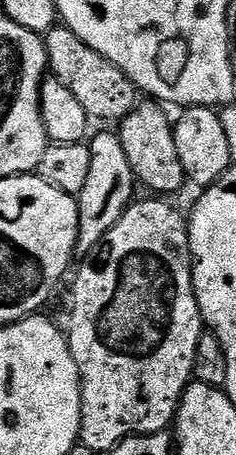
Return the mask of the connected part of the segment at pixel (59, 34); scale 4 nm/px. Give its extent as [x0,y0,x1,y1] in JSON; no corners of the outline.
[42,23,138,123]

